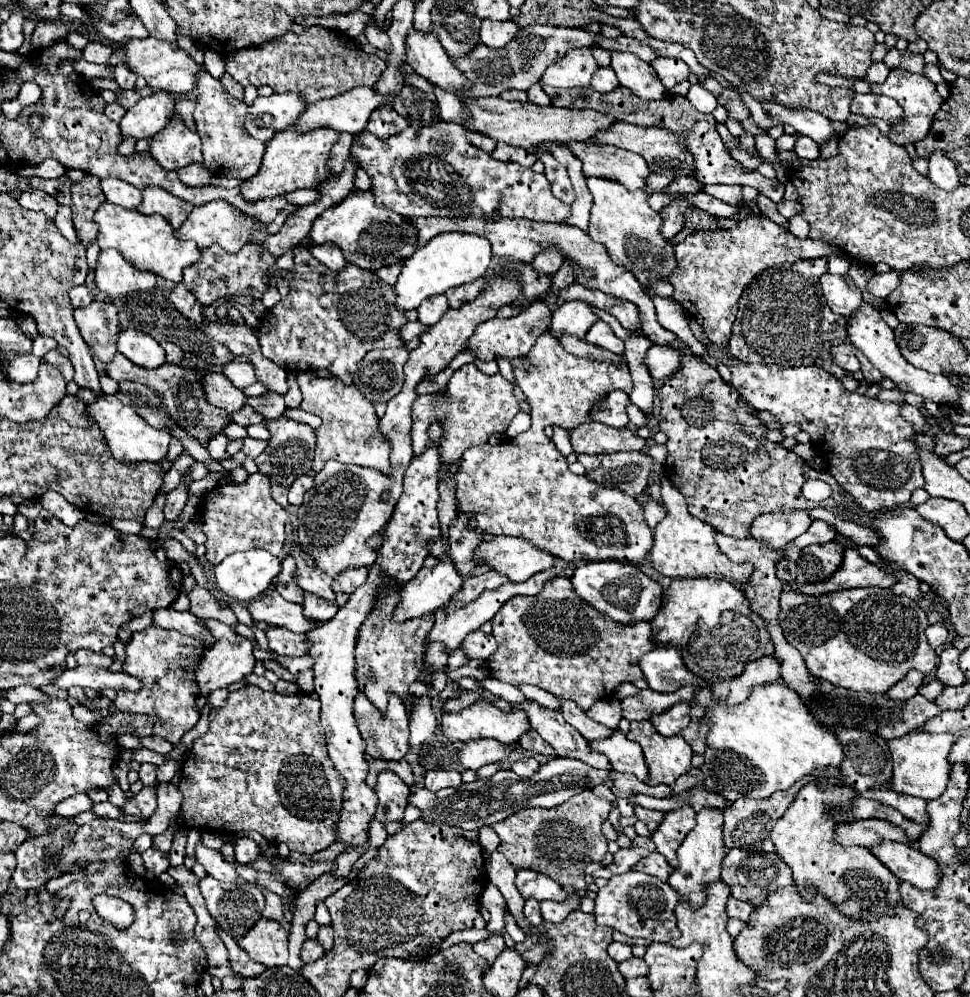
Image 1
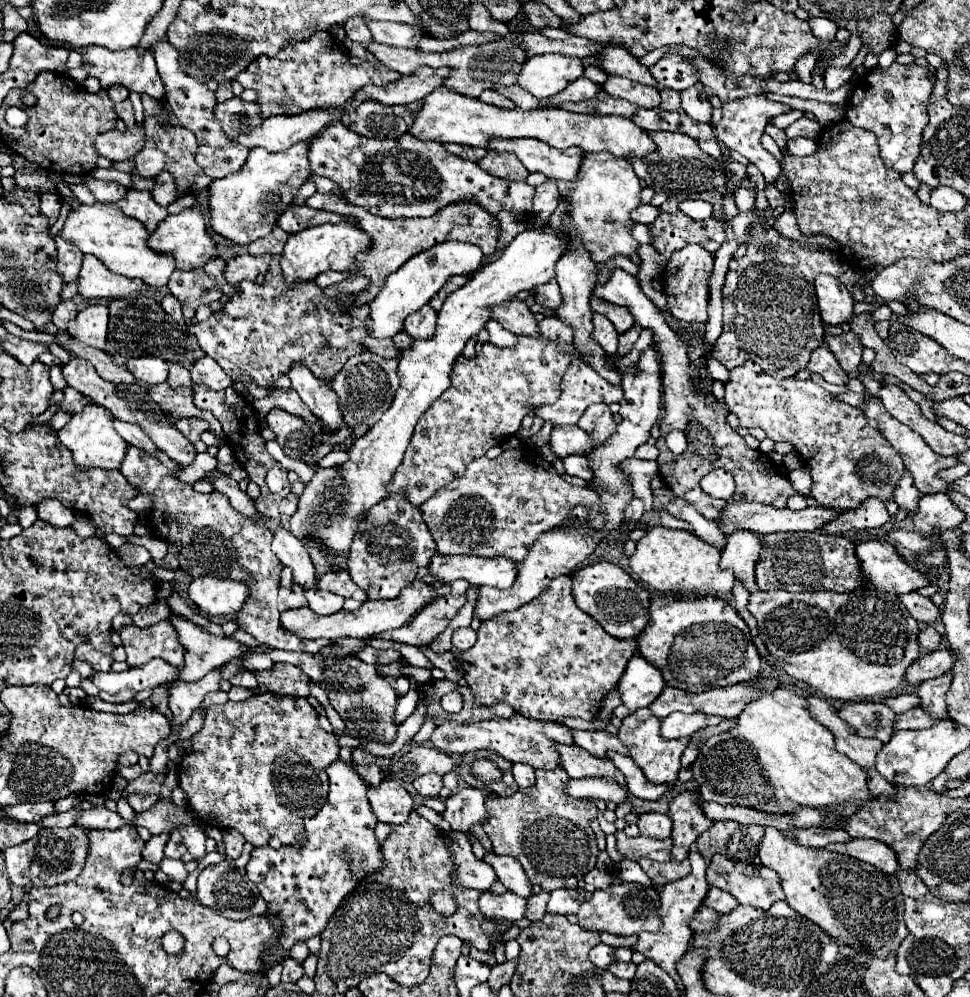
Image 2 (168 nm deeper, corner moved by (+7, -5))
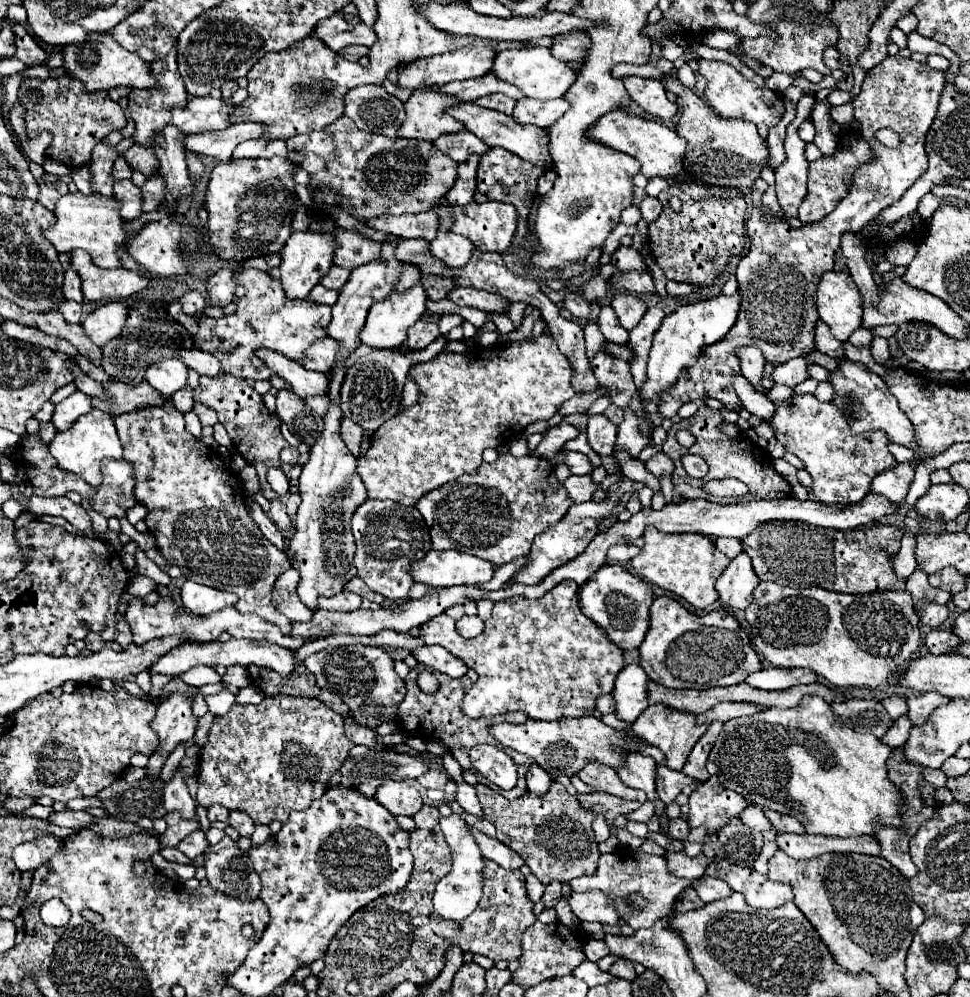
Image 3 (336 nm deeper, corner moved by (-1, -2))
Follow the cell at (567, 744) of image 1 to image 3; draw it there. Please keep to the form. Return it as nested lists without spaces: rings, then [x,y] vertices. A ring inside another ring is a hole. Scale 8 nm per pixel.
[[[590,761],[580,773],[578,777],[592,789],[596,791],[602,791],[602,793],[608,793],[608,795],[616,795],[620,799],[630,799],[630,801],[640,801],[644,803],[646,801],[646,793],[638,791],[638,789],[630,789],[626,787],[618,773],[612,769],[612,767],[606,767],[606,765],[600,765],[596,761]]]

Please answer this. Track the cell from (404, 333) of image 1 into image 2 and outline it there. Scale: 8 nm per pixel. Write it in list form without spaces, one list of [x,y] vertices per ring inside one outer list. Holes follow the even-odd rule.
[[[370,336],[370,340],[364,340],[364,346],[366,346],[370,352],[374,352],[374,354],[378,354],[378,356],[382,356],[382,358],[398,358],[398,356],[400,356],[400,350],[396,348],[396,344],[394,344],[392,338],[378,340],[378,338],[372,338],[372,336]]]

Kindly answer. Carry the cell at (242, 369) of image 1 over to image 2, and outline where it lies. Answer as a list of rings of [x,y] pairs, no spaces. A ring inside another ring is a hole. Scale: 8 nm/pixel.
[[[204,356],[194,362],[190,374],[194,384],[206,384],[212,390],[224,390],[234,384],[234,380],[230,380],[230,376],[226,376],[226,372],[222,372],[222,368],[214,360],[210,360],[210,356]]]

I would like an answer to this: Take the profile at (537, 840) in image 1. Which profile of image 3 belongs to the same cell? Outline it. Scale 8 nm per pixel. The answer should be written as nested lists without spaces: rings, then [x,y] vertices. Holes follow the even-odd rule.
[[[554,781],[550,791],[544,795],[524,793],[514,801],[504,799],[500,793],[482,783],[476,785],[476,793],[484,817],[496,827],[496,837],[524,859],[542,885],[548,885],[554,879],[564,883],[580,875],[596,873],[600,853],[592,831],[594,813],[586,811],[560,783]]]

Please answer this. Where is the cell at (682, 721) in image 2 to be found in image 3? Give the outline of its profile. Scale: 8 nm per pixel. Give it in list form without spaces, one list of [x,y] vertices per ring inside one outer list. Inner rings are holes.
[[[718,703],[710,711],[698,715],[698,723],[712,723],[712,721],[730,721],[736,717],[744,715],[754,715],[758,711],[766,709],[764,705],[754,705],[754,703]]]

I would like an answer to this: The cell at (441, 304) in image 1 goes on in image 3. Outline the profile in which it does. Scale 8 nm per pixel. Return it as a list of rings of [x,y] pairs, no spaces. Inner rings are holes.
[[[416,321],[410,329],[408,329],[408,339],[404,341],[404,347],[410,351],[418,351],[424,349],[426,345],[430,345],[436,337],[440,335],[436,321]]]

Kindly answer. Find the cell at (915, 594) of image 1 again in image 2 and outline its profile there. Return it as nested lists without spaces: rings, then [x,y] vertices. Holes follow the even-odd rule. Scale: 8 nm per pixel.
[[[908,592],[904,596],[898,596],[898,600],[908,608],[908,612],[918,620],[918,622],[936,622],[936,618],[940,616],[940,610],[938,606],[926,598],[926,596],[920,596],[918,592]]]

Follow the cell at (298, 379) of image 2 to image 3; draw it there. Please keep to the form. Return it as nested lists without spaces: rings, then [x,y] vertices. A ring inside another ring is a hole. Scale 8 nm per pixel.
[[[258,349],[258,357],[266,357],[266,367],[280,375],[298,397],[310,397],[310,395],[326,395],[328,389],[328,375],[318,371],[308,371],[296,361],[282,357],[282,353]]]

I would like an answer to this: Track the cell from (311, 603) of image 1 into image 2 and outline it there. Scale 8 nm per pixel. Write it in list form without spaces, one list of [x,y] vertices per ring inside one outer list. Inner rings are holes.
[[[306,590],[306,598],[308,598],[308,608],[320,616],[336,614],[342,610],[342,604],[344,604],[344,598],[324,590]]]

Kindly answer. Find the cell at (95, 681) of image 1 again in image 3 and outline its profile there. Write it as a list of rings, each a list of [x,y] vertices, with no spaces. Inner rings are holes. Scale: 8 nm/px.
[[[230,639],[230,641],[226,641],[226,643],[210,641],[201,644],[182,644],[164,655],[164,657],[150,669],[150,673],[180,675],[180,673],[186,673],[188,669],[192,669],[192,667],[196,667],[196,665],[208,665],[208,667],[216,667],[216,665],[224,665],[224,667],[230,667],[230,665],[242,665],[242,667],[258,665],[258,667],[274,669],[276,673],[280,673],[282,677],[286,677],[286,675],[290,675],[298,665],[302,665],[302,661],[298,661],[298,659],[294,657],[294,651],[284,649],[284,647],[280,647],[280,645],[274,645],[274,643],[266,641],[266,639],[262,639],[262,641]]]

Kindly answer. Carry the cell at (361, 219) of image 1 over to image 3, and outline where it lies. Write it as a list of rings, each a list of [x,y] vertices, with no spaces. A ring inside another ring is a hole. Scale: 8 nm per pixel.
[[[294,231],[292,237],[286,241],[284,249],[280,251],[282,263],[280,263],[280,283],[284,293],[290,299],[304,299],[314,285],[320,283],[320,279],[328,273],[328,267],[332,265],[332,255],[334,255],[334,237],[330,233],[302,233]]]

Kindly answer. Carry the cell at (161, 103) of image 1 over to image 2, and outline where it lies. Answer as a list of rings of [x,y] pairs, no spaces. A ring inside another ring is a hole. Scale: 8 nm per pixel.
[[[134,124],[126,132],[110,130],[100,134],[96,138],[96,150],[100,156],[110,158],[112,162],[120,162],[142,150],[142,140],[144,140],[144,126]]]

